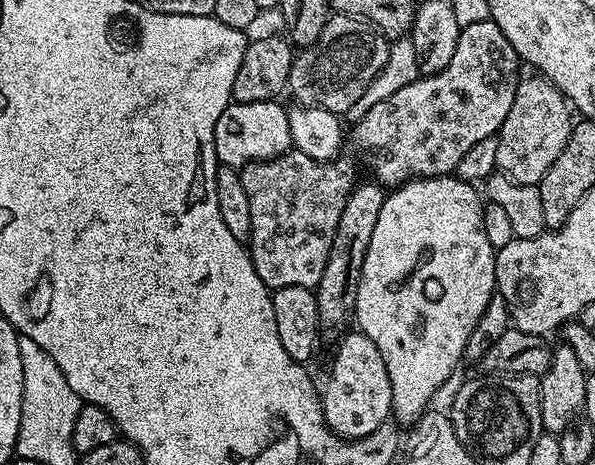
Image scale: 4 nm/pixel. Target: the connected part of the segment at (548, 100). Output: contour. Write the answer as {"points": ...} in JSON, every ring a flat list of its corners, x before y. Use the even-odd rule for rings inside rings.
{"points":[[545,77,523,78,516,89,516,97,512,97,512,109,508,109,508,117,504,117,504,125,496,136,498,148,496,149,497,170,504,173,512,181,520,185,537,185,548,173,552,161,560,157,564,145,568,145,570,128,572,126,572,108,566,99]]}

